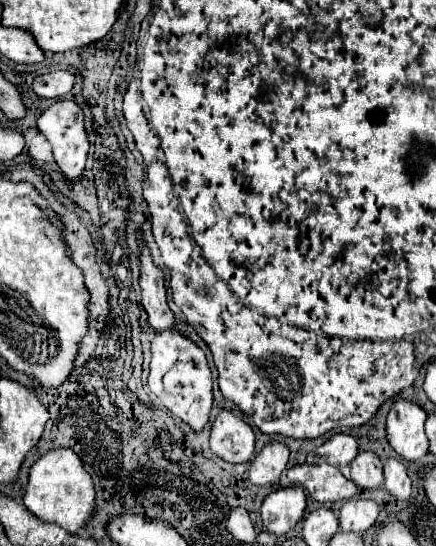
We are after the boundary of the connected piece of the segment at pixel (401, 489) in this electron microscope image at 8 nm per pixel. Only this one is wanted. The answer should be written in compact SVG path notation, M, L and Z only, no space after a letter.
M387 458L383 462L383 476L385 476L385 488L389 490L389 494L393 494L397 500L411 498L411 480L407 476L403 462L395 458Z

